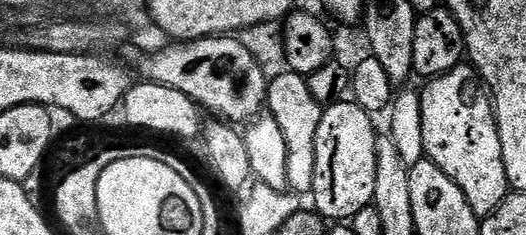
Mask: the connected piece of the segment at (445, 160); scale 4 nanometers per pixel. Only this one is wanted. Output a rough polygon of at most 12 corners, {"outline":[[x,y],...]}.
{"outline":[[479,72],[422,88],[426,158],[480,217],[509,193]]}

